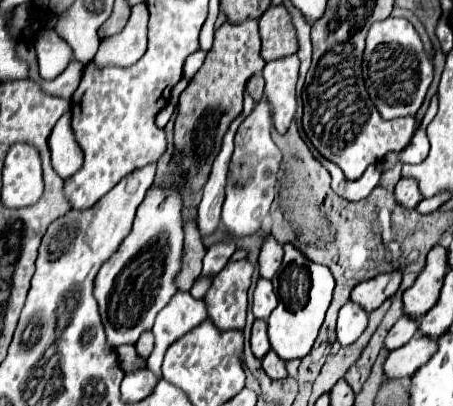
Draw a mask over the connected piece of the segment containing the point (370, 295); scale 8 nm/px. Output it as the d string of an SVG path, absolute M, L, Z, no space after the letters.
M391 271L391 273L383 273L379 277L373 277L371 281L359 283L353 291L351 291L351 301L355 301L357 305L361 305L367 313L371 313L373 309L377 309L387 297L393 297L395 291L401 285L401 277L403 273Z

